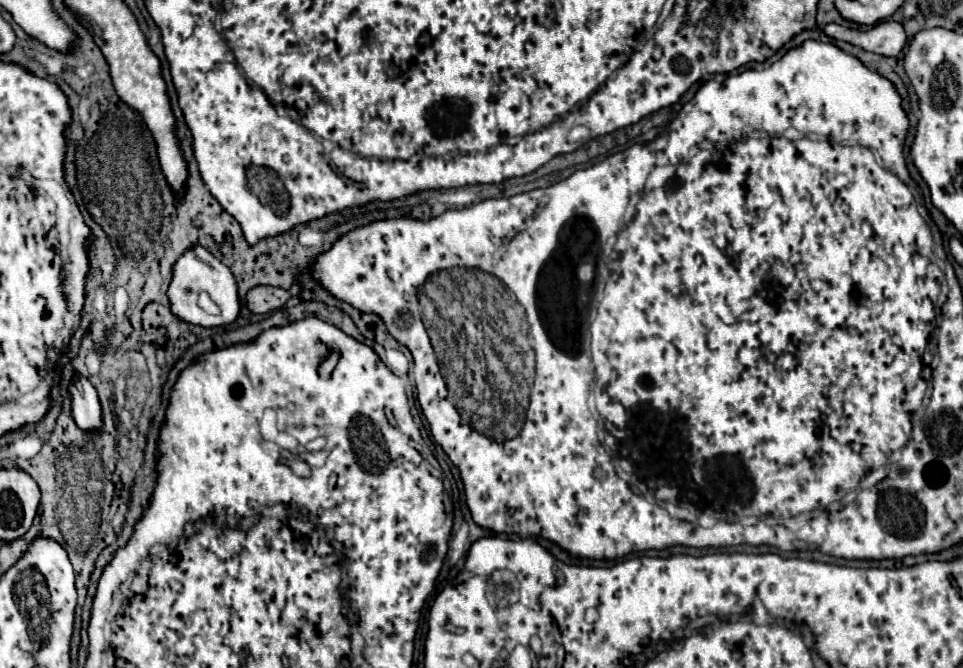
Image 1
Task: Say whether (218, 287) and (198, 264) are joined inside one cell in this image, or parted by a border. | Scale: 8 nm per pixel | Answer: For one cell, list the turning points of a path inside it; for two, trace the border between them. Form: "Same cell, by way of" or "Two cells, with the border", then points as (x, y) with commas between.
Same cell, by way of (204, 279)

